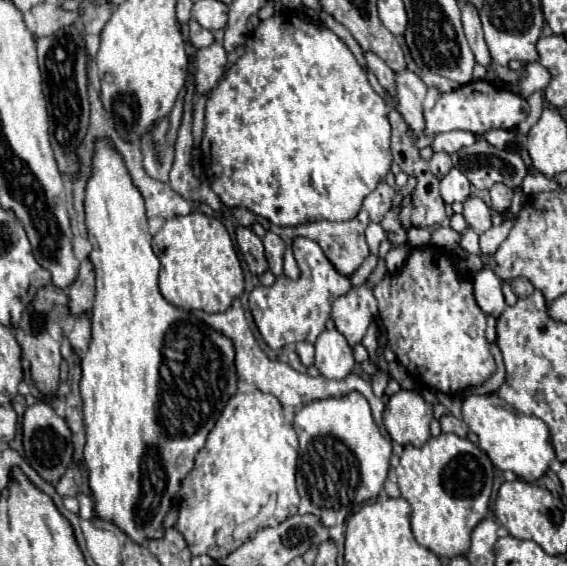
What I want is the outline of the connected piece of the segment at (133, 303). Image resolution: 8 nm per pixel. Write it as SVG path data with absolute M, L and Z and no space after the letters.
M98 138L94 142L94 154L92 154L92 176L86 182L86 198L84 198L84 210L86 210L86 228L88 228L88 240L92 244L92 252L88 254L94 272L96 272L96 302L90 314L92 320L92 342L86 354L82 354L80 366L82 366L82 378L80 378L80 394L84 400L84 426L86 426L86 448L84 448L84 460L90 470L90 488L96 502L96 514L104 520L114 522L124 534L130 534L134 542L144 542L146 538L162 538L164 528L162 520L166 512L170 510L172 496L178 494L178 486L182 478L192 470L194 456L204 446L208 432L214 428L214 422L218 420L218 414L222 414L222 408L226 406L228 398L236 394L238 390L238 376L234 366L234 346L224 336L206 326L202 320L198 320L192 312L186 312L178 306L172 306L158 290L158 270L160 260L152 252L152 236L148 232L148 218L142 194L132 182L132 176L124 164L122 154L112 146L110 138Z

